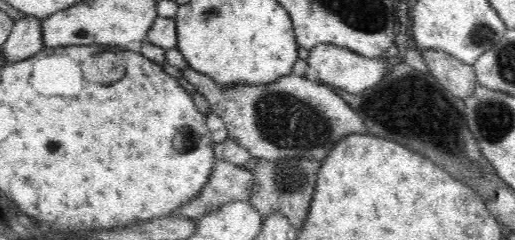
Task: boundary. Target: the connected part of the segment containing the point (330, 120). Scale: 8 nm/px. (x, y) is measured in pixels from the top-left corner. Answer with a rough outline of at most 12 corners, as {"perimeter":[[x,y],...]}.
{"perimeter":[[181,76],[252,157],[322,162],[367,133],[328,85]]}

